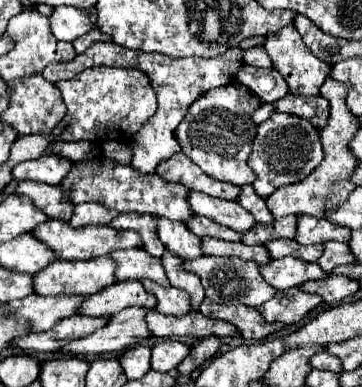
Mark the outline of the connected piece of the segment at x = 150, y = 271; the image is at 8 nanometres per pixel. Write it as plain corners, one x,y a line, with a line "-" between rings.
131,248
131,250
117,250
111,254
115,264
117,264
117,280
153,280
161,286
169,284
161,258
153,258
151,254
147,254
141,248

